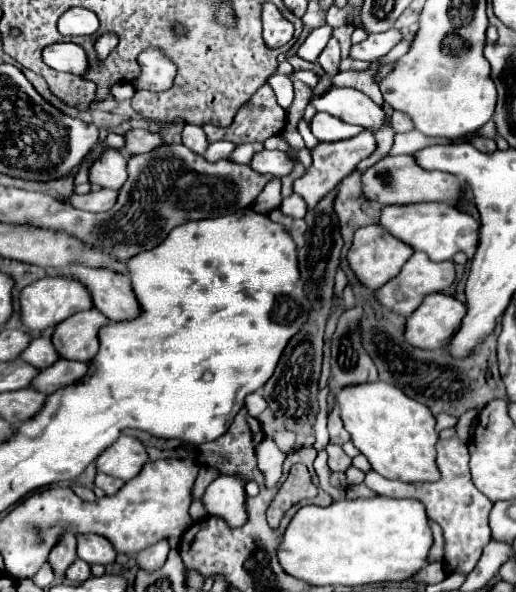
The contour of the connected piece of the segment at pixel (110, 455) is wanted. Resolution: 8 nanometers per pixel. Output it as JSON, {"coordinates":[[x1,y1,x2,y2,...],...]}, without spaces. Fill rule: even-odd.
{"coordinates":[[120,435,120,439,116,443,112,443,96,459,96,469,110,477,130,481,132,477,136,477,140,473,146,459,148,459,148,455,144,451,144,445,138,439,134,439,130,435]]}

